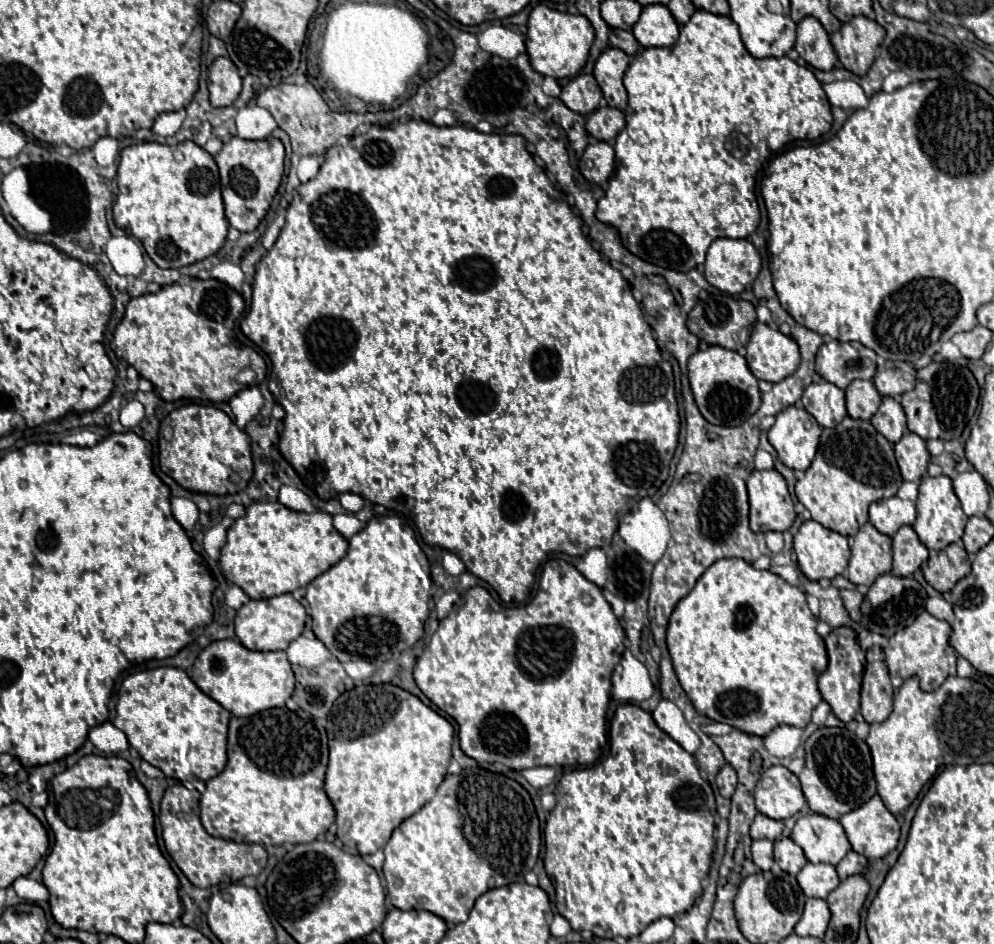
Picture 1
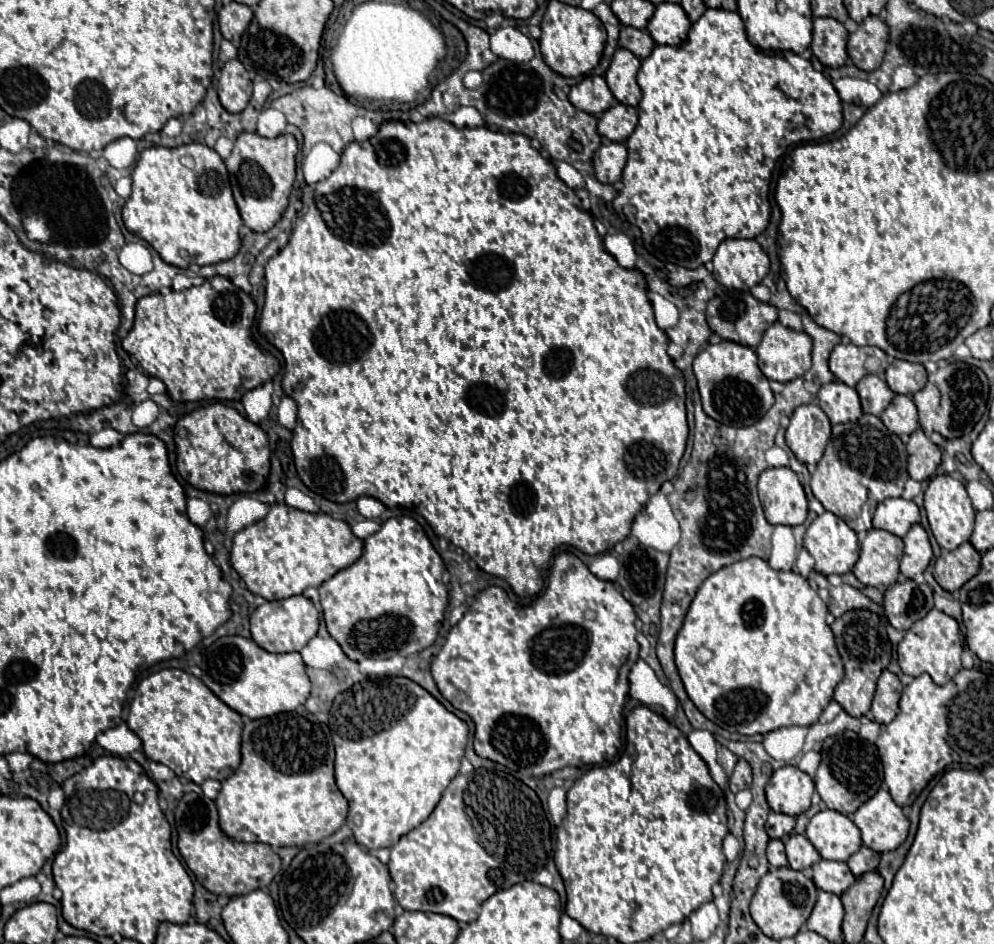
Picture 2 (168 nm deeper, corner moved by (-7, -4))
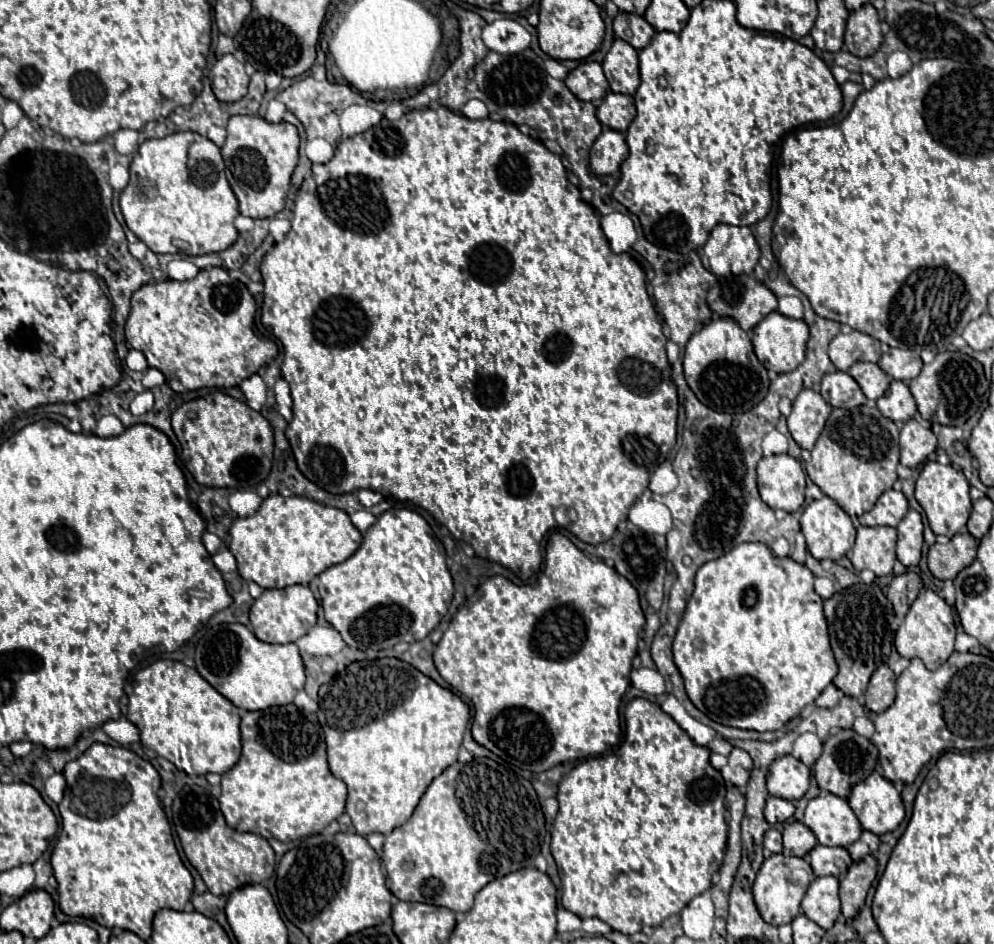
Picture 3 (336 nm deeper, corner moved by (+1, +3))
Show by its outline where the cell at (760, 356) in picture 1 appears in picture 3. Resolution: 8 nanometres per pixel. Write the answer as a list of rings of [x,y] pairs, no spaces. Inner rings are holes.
[[[778,311],[766,315],[754,329],[752,329],[752,345],[758,361],[774,373],[790,373],[804,361],[808,341],[808,325],[802,319],[790,319],[780,315]]]

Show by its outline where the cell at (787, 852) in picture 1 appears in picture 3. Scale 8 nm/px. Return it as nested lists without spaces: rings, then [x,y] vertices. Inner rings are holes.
[[[800,821],[786,823],[782,837],[784,837],[784,855],[786,857],[806,857],[810,853],[810,849],[814,849],[814,845],[818,843],[814,833],[810,829],[806,829],[806,825],[802,825]]]

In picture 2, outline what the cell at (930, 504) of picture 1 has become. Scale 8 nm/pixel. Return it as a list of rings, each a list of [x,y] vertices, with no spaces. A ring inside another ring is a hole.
[[[940,474],[940,476],[930,478],[928,488],[924,492],[924,508],[928,514],[932,534],[936,536],[936,540],[942,548],[954,550],[960,544],[970,540],[972,530],[974,530],[974,508],[970,504],[968,492],[960,480],[952,478],[950,474]]]

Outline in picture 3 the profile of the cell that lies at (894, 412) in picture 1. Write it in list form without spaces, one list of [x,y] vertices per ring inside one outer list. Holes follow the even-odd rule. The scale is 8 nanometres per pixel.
[[[892,381],[888,391],[876,401],[878,411],[894,423],[906,423],[916,415],[914,397],[904,381]]]

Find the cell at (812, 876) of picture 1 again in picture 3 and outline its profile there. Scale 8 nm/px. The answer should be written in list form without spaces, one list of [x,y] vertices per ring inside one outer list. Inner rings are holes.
[[[816,845],[808,853],[808,863],[814,871],[814,875],[832,875],[838,877],[840,873],[846,873],[846,869],[852,865],[852,859],[844,847],[824,847]]]

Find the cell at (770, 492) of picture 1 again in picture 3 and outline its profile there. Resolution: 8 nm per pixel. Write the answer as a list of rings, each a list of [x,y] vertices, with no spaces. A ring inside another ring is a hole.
[[[790,455],[762,457],[758,463],[758,491],[772,509],[794,513],[804,503],[806,479],[800,461]]]

